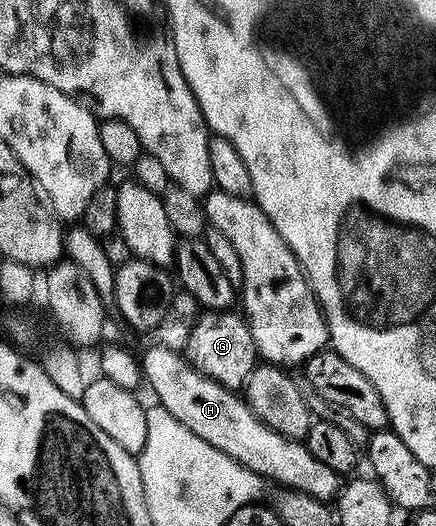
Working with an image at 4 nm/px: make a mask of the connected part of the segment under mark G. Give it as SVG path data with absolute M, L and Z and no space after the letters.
M202 312L197 318L195 328L191 329L190 340L183 352L197 371L203 372L229 390L242 388L259 361L250 327L244 316L235 312Z

